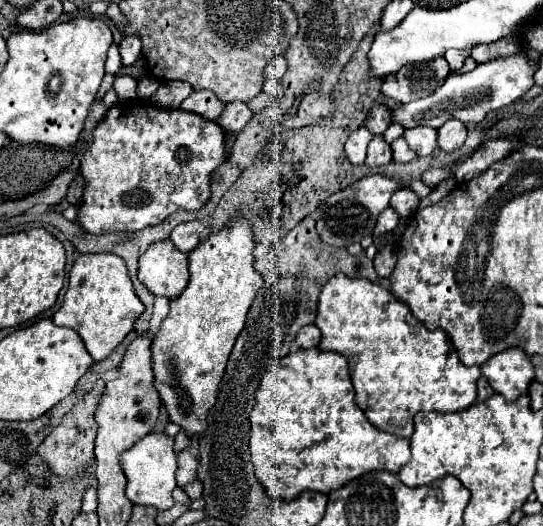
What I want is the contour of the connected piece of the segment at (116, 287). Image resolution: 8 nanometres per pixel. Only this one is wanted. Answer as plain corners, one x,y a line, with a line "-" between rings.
91,253
77,257
69,273
69,287
63,305
53,315
53,323
73,329
83,339
85,349
89,351
93,361
101,361
109,357
109,353
125,339
141,313
143,303
133,291
125,261
109,253

